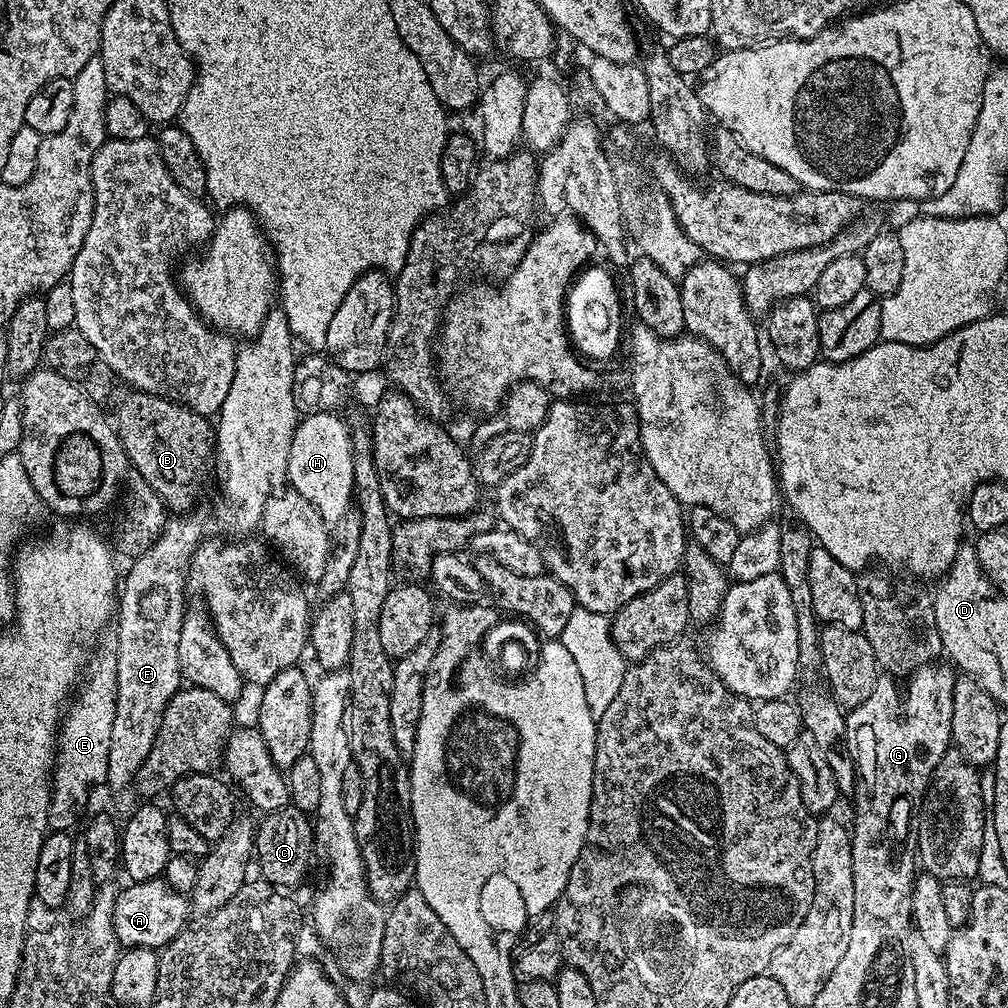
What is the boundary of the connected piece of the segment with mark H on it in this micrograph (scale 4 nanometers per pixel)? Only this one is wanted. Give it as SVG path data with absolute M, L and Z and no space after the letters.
M335 412L304 416L297 423L294 438L290 442L287 483L317 508L328 526L335 526L354 504L352 433L349 425L344 425L342 417Z

